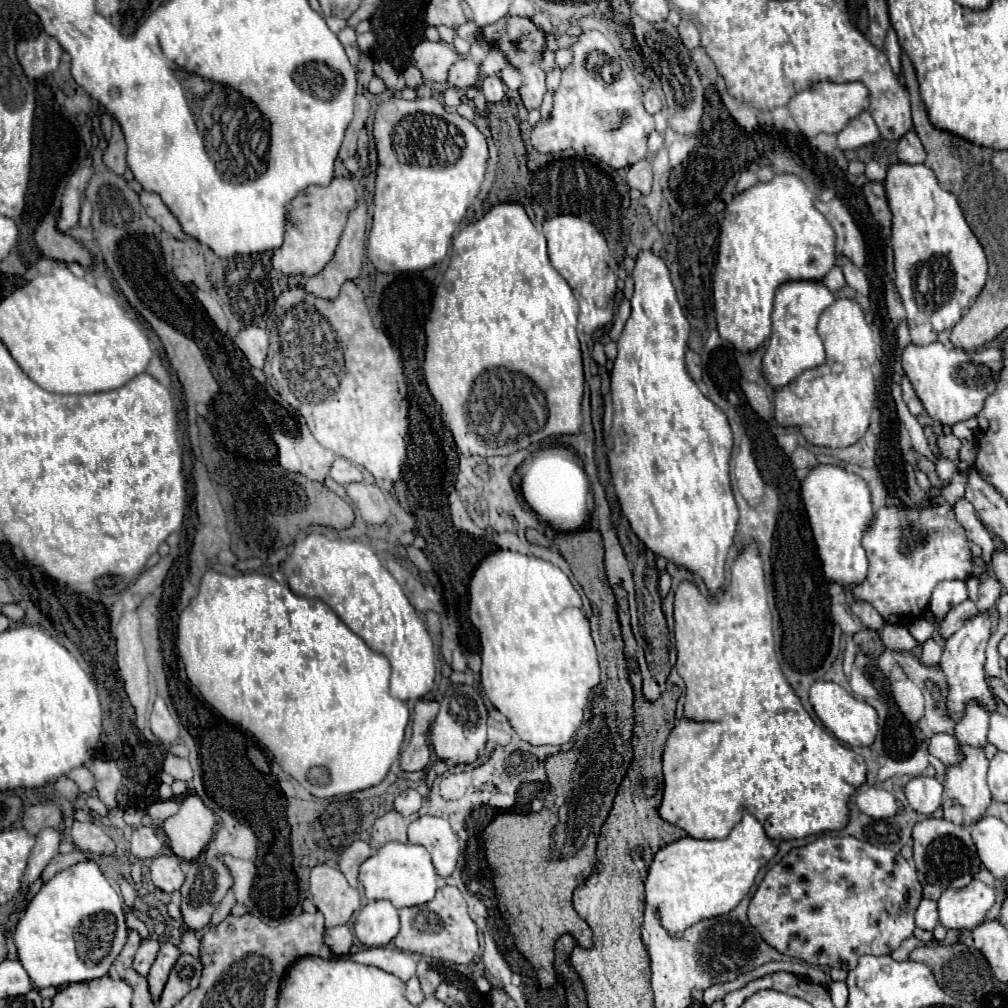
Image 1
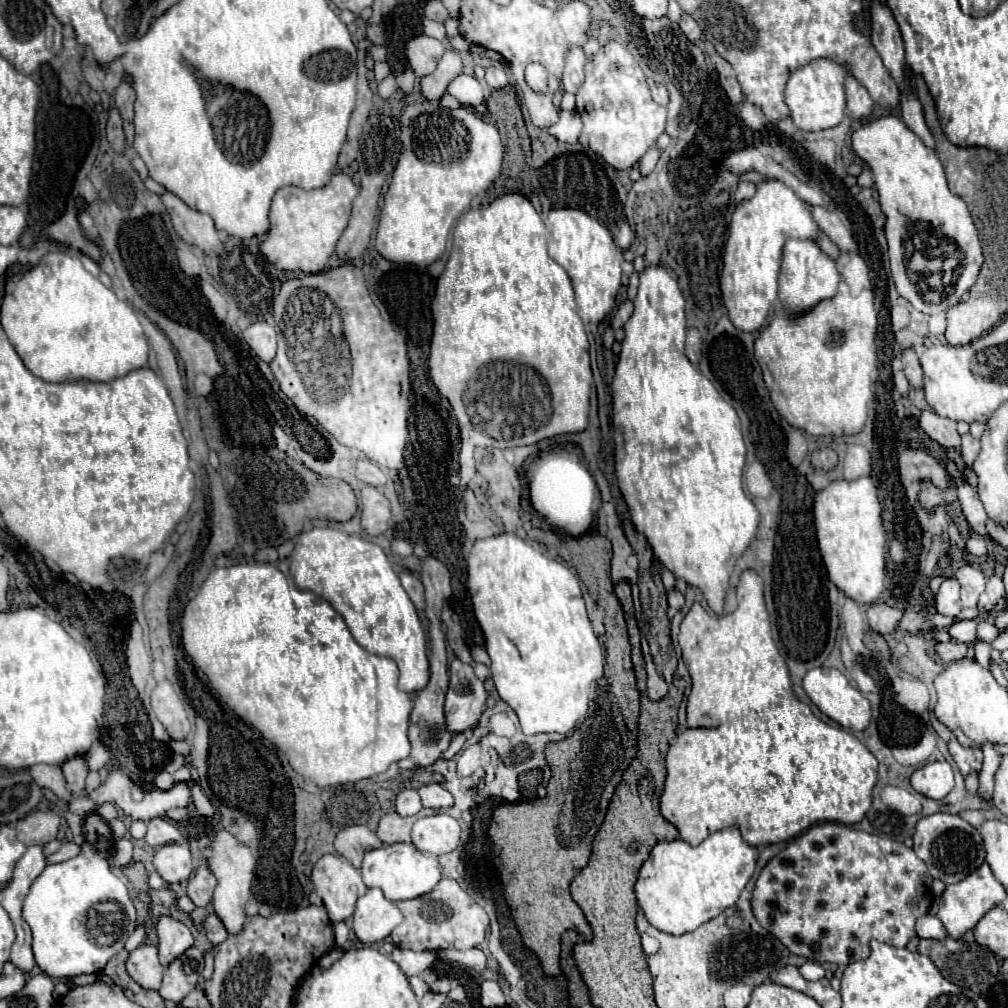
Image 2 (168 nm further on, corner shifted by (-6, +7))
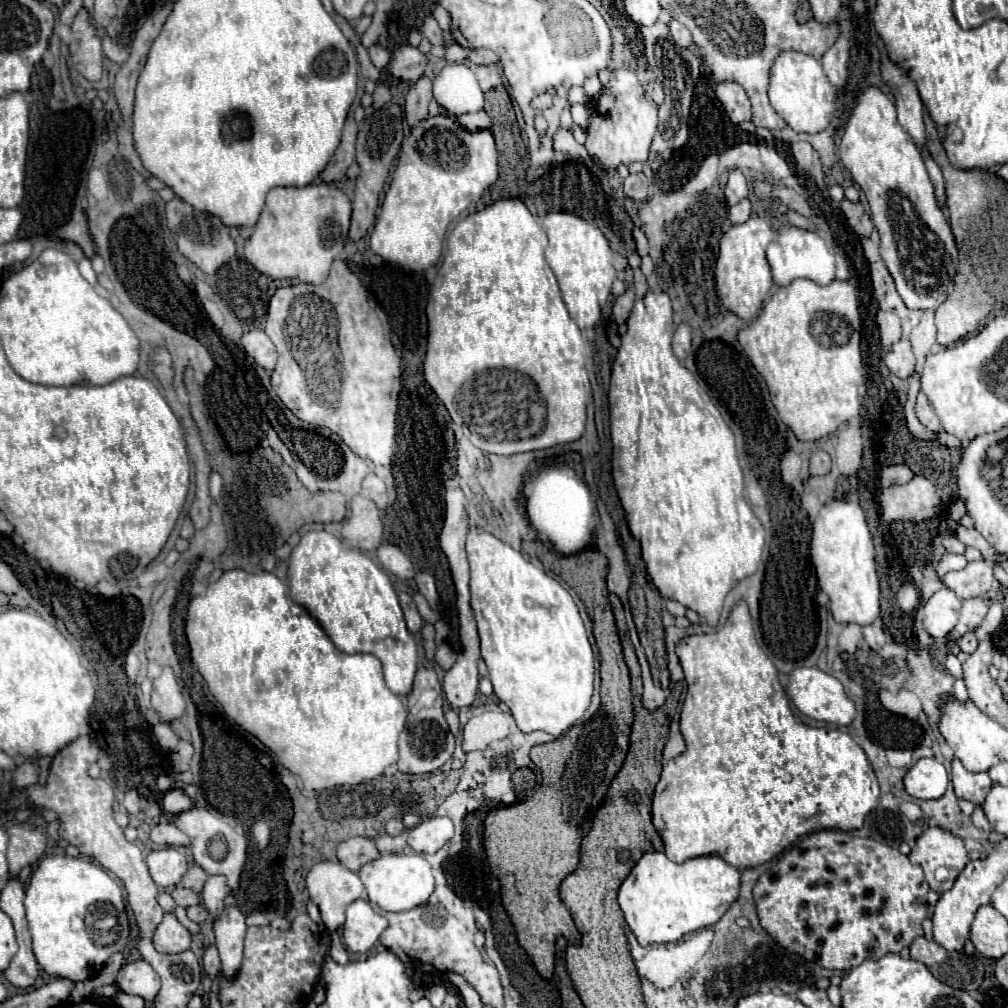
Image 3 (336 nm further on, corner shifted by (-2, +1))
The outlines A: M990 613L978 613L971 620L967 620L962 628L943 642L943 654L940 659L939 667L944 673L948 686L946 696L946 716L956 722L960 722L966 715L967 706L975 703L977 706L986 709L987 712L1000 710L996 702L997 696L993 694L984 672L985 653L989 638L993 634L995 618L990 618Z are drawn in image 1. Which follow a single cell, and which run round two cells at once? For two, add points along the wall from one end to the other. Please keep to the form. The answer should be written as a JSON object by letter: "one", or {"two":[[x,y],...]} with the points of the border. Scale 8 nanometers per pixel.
{"A":"one"}

